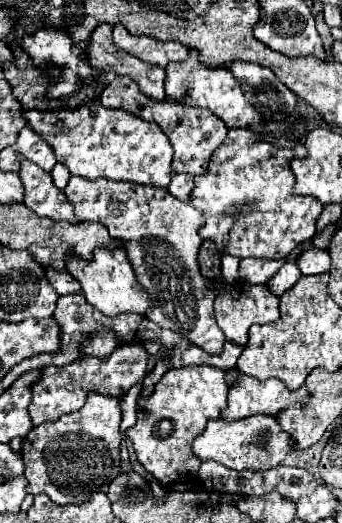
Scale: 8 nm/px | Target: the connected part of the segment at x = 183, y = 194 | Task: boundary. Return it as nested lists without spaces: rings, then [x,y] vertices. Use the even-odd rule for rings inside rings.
[[[173,173],[173,179],[169,183],[169,193],[177,197],[179,201],[191,201],[191,189],[193,189],[193,175],[185,173]]]

